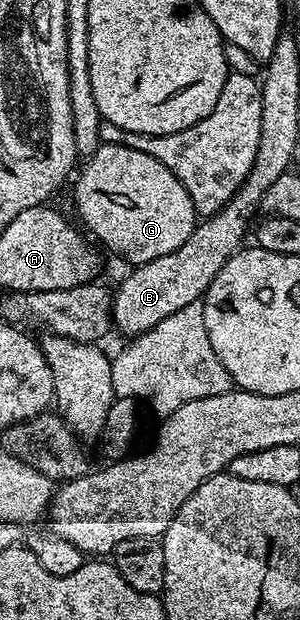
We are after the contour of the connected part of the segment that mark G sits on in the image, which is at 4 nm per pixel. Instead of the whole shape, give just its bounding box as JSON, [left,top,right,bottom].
[72,142,198,267]

